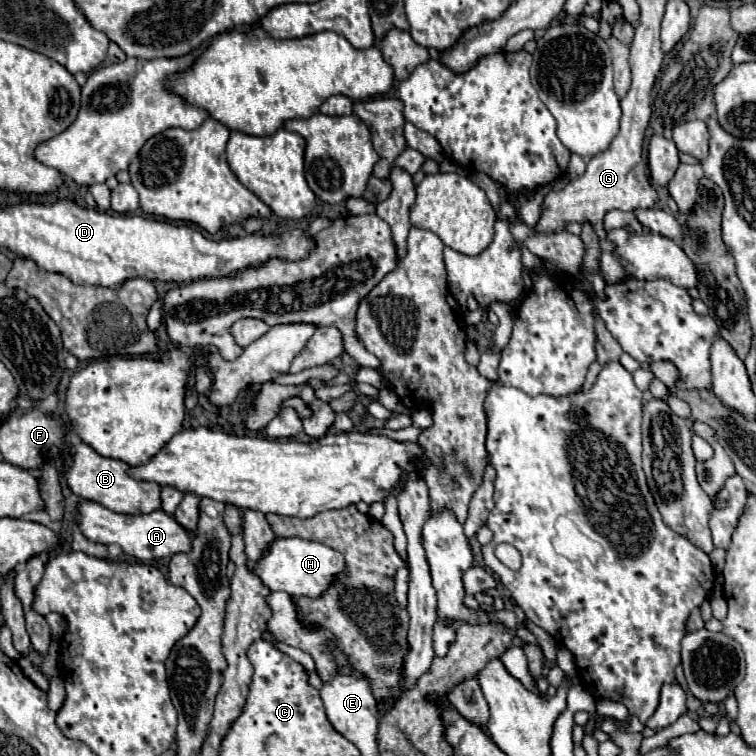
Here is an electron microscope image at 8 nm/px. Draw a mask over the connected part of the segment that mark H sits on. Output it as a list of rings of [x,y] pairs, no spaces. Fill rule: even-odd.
[[[291,537],[291,539],[275,539],[269,547],[269,553],[261,557],[255,567],[255,575],[271,589],[271,591],[285,591],[293,597],[321,597],[337,577],[345,573],[345,557],[327,545]]]

